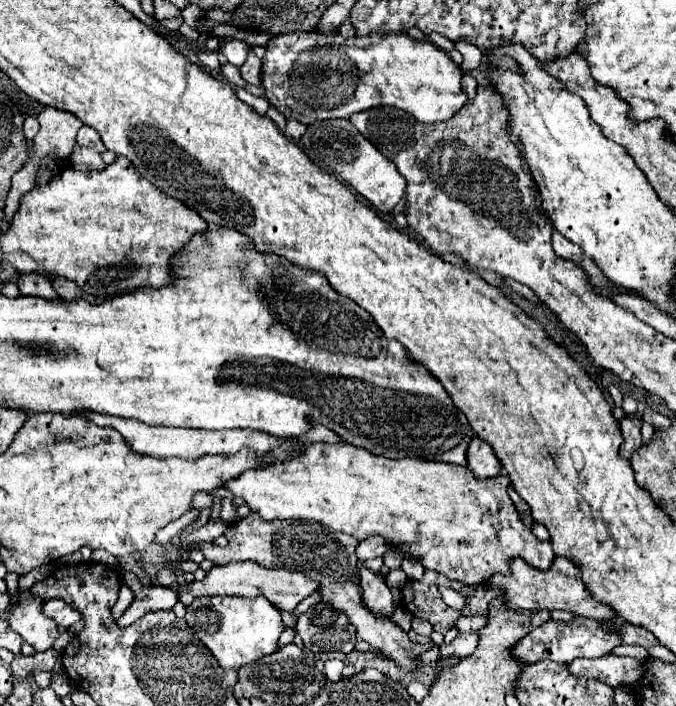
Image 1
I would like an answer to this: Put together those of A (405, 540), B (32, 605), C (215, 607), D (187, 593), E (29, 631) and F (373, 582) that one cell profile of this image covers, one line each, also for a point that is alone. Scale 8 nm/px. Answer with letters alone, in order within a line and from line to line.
A
B E
C
D
F

